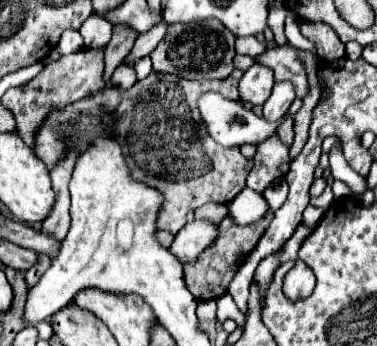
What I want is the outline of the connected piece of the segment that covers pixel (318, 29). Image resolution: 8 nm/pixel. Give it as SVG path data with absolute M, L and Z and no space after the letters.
M297 19L297 23L301 33L317 45L317 53L321 61L335 61L345 55L345 45L339 41L337 33L329 25L323 23L311 25L311 21L303 21L303 19Z

